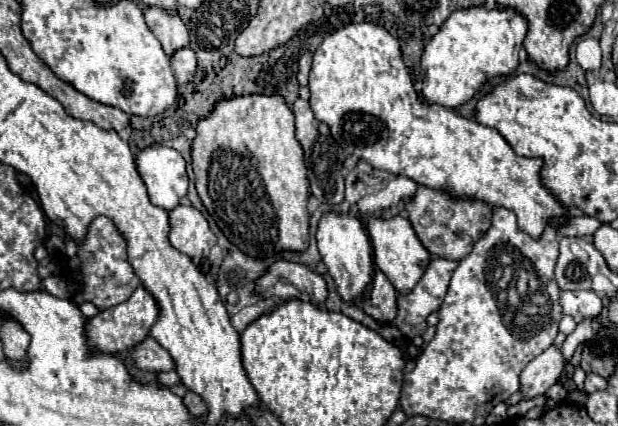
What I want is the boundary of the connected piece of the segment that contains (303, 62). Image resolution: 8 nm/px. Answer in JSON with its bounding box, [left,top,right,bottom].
[298,49,312,85]

